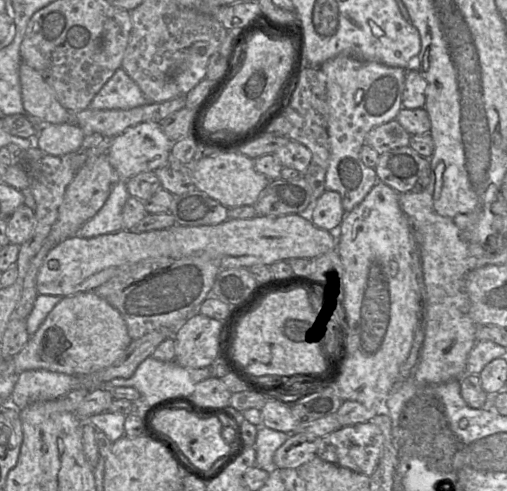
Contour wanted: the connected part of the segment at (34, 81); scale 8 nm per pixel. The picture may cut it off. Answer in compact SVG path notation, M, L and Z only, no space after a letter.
M25 62L20 65L20 83L23 107L28 114L48 124L72 121L72 113L59 103L53 88Z

